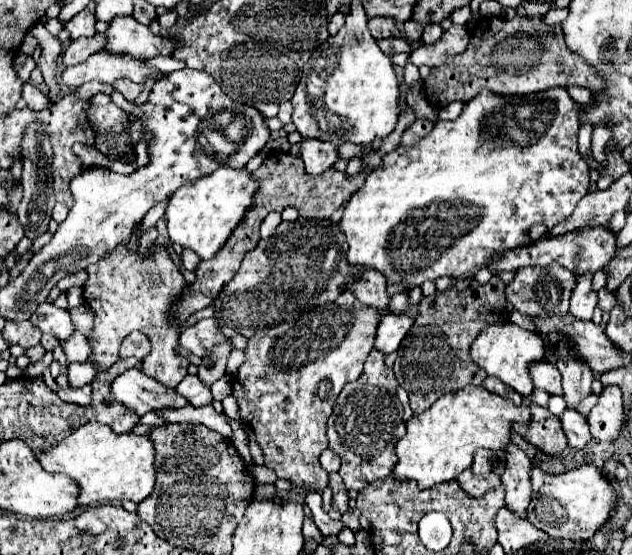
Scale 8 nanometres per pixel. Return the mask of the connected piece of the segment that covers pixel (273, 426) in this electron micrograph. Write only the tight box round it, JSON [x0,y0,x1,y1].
[232,292,378,490]

